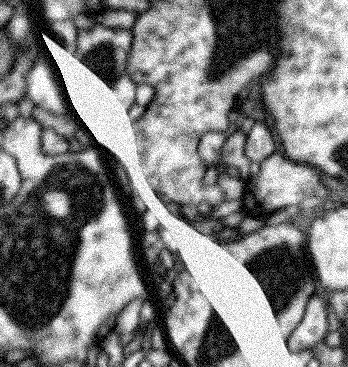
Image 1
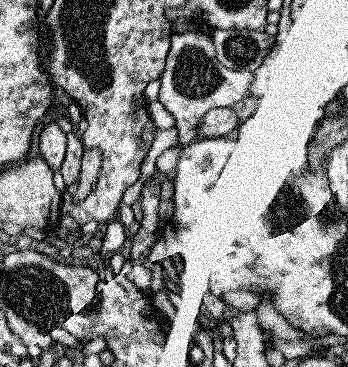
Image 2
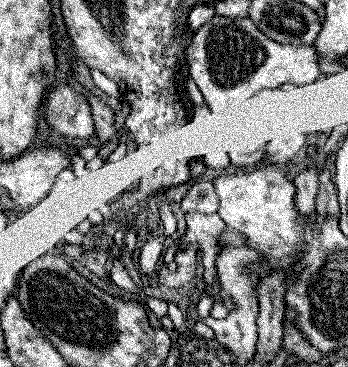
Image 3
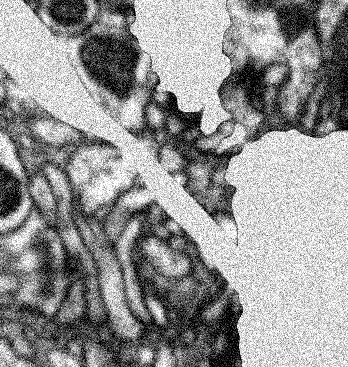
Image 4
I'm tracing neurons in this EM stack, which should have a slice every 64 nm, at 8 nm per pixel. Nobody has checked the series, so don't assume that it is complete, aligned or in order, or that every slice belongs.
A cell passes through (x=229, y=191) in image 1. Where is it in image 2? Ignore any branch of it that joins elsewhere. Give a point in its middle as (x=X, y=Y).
(x=91, y=161)

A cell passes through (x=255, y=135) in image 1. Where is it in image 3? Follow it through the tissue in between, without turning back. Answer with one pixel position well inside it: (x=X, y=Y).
(x=68, y=110)

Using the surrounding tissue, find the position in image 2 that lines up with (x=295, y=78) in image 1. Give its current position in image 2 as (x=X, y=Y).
(x=30, y=90)

